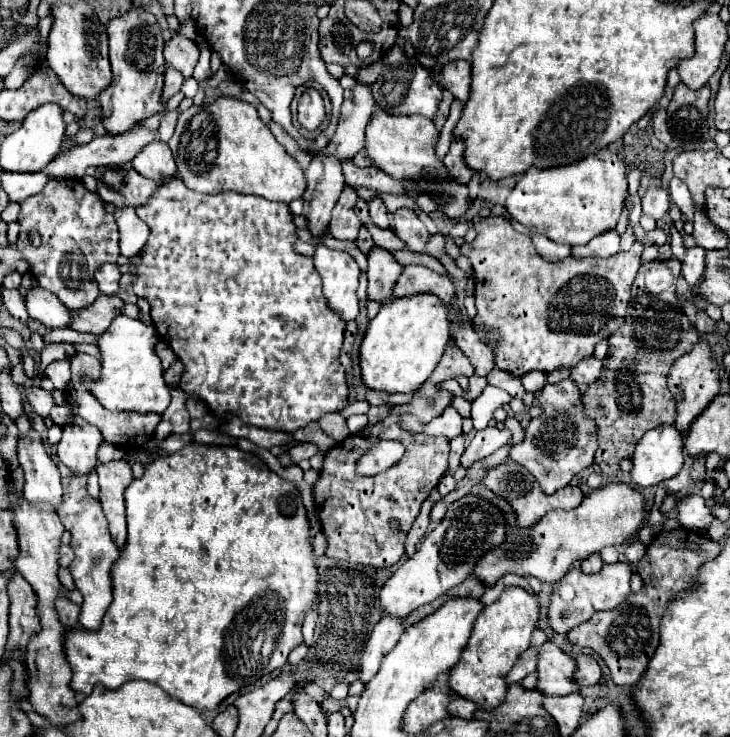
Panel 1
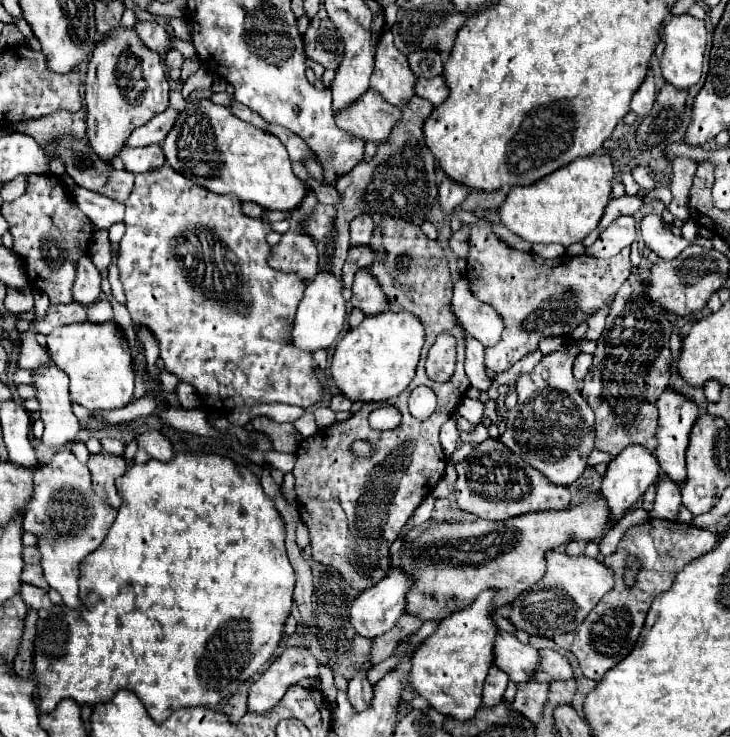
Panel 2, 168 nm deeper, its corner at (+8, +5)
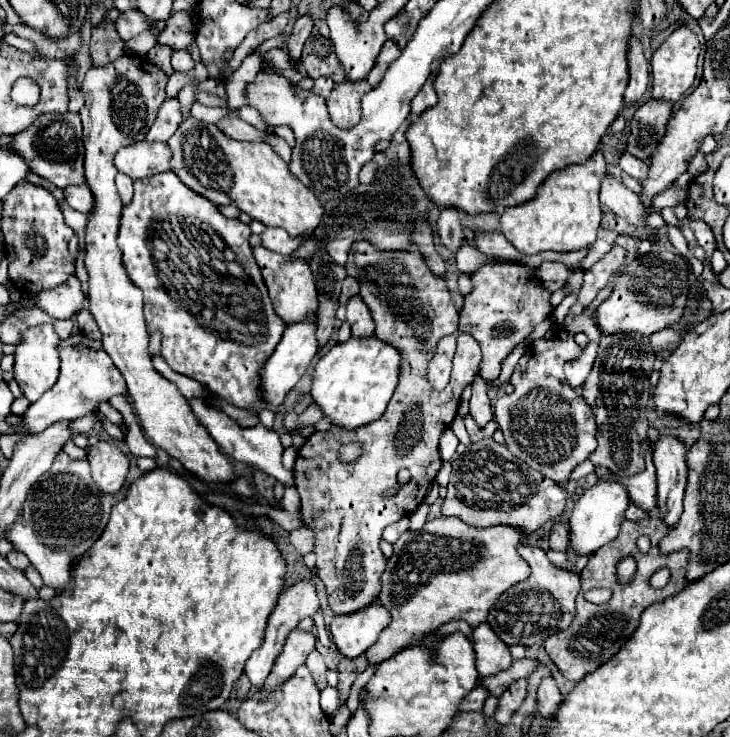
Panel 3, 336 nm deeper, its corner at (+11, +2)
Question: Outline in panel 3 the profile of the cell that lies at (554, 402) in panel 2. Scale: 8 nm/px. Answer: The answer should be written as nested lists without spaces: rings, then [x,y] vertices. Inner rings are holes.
[[[552,324],[548,334],[530,344],[516,364],[510,378],[514,392],[500,396],[494,402],[494,418],[504,432],[508,450],[558,484],[568,482],[574,468],[596,448],[594,414],[584,398],[564,380],[564,364],[582,352],[584,348],[576,344],[572,334],[558,324]]]

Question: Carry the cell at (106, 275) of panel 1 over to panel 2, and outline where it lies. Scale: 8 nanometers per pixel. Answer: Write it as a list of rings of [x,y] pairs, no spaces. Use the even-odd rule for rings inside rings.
[[[87,255],[77,261],[77,277],[71,287],[71,295],[79,305],[91,305],[101,297],[101,277]]]

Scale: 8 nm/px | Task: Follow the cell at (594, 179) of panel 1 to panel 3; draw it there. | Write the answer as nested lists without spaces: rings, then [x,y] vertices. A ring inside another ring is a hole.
[[[600,150],[584,164],[572,164],[566,170],[562,168],[560,172],[552,172],[552,176],[548,176],[548,180],[538,188],[532,202],[506,208],[502,212],[502,234],[524,254],[538,254],[544,250],[572,252],[590,246],[596,240],[602,220],[598,194],[604,176],[606,160]]]

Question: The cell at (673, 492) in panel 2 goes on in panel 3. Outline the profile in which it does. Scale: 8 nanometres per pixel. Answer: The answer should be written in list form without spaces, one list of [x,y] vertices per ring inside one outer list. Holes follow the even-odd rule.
[[[652,448],[646,454],[646,470],[622,480],[628,486],[628,494],[632,496],[634,504],[642,506],[648,512],[656,508],[656,470],[652,464]]]

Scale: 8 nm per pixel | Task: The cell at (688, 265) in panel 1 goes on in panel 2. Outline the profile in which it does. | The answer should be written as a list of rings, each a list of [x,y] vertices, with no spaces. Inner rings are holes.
[[[655,213],[645,215],[639,225],[641,225],[641,237],[645,245],[665,261],[673,261],[689,245],[689,241],[685,241],[683,237],[677,237],[669,229],[665,229],[661,225],[659,215]]]

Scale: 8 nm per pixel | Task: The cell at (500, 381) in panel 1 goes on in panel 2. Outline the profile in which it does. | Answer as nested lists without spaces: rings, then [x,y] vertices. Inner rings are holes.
[[[459,261],[459,271],[461,279],[455,283],[453,301],[451,301],[453,311],[459,317],[459,323],[463,323],[463,329],[467,329],[471,337],[481,341],[485,347],[491,347],[501,339],[503,321],[491,305],[485,305],[473,297],[465,277],[463,261]]]

